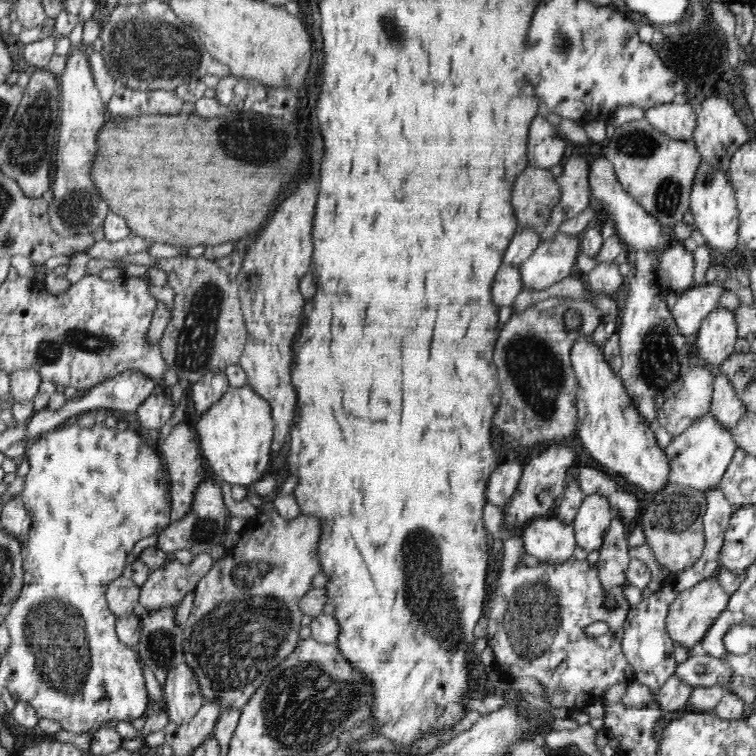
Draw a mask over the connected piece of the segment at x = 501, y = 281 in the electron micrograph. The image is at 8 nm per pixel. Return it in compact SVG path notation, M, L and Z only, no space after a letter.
M501 264L492 283L492 303L494 306L513 306L522 290L521 274L516 266Z

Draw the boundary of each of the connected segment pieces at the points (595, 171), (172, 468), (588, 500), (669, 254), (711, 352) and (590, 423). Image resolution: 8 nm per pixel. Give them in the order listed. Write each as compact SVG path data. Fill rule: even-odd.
M604 157L592 158L589 162L588 180L593 203L605 209L619 240L626 250L633 252L658 252L670 240L671 229L665 227L657 218L648 214L624 189L617 177L612 164Z
M181 422L172 428L164 442L159 446L162 450L161 457L164 458L168 475L170 475L171 523L179 522L190 514L195 502L195 493L202 482L205 482L208 478L208 468L205 459L201 455L198 440L192 436L194 436L194 432L190 431L188 425Z
M600 495L584 497L573 524L577 546L587 553L600 551L612 523L612 509Z
M673 244L659 254L656 276L666 292L686 292L693 284L693 254L682 244Z
M718 307L702 321L691 343L696 345L701 360L718 368L734 352L738 337L734 313Z
M591 336L578 338L570 350L571 362L578 383L577 411L580 428L578 438L588 454L610 472L622 476L628 484L646 494L658 494L669 484L669 458L656 442L654 431L646 419L631 404L618 374L607 365L603 349L593 343Z

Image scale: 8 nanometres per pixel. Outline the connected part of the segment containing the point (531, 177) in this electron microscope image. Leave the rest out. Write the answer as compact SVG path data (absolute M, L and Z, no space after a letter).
M527 165L522 174L518 175L512 190L512 206L518 226L525 226L526 229L542 233L546 222L550 220L552 208L559 204L561 190L552 175L550 168L534 167Z

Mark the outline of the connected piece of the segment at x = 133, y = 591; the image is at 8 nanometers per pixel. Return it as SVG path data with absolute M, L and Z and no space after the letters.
M120 575L106 586L105 594L110 611L117 618L122 616L132 616L134 607L139 603L139 587L132 579Z

